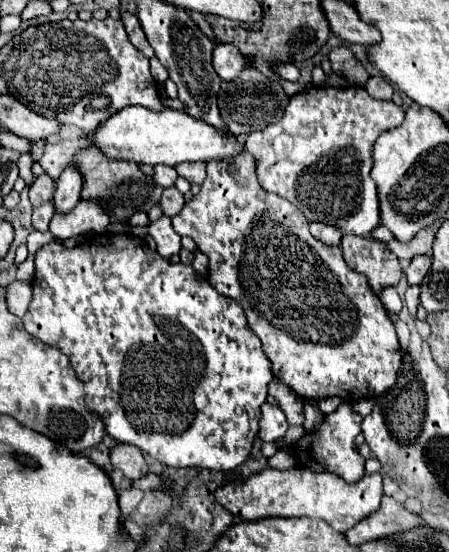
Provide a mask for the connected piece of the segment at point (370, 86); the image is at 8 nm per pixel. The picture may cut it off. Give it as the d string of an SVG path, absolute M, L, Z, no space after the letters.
M379 75L367 79L365 89L367 89L367 93L369 93L371 97L375 97L375 99L391 99L391 97L393 97L393 87L391 87L391 83L389 83L385 77L379 77Z

